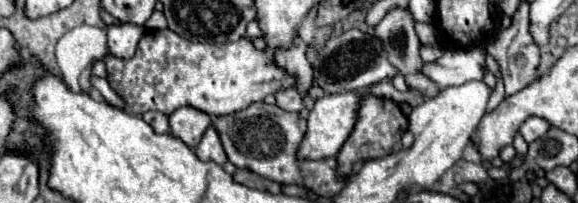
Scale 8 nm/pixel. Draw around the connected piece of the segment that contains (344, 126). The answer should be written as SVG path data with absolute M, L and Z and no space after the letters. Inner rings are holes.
M352 92L330 94L330 96L324 96L324 98L316 100L314 108L310 110L308 130L306 130L306 136L302 140L302 146L300 146L298 154L302 158L310 158L310 160L320 160L320 158L336 156L338 150L342 148L342 144L346 142L346 138L350 136L352 128L354 128L356 110L360 106L360 100L362 100L362 96L356 96Z

